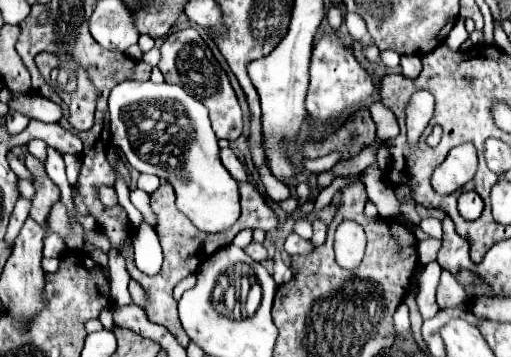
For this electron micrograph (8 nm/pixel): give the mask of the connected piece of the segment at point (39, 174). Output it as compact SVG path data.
M32 155L26 157L26 167L32 173L32 185L36 189L36 195L32 199L32 211L30 217L40 223L44 229L48 229L48 215L50 209L54 207L54 203L60 201L60 189L48 179L44 165L36 163L36 159L32 159Z

